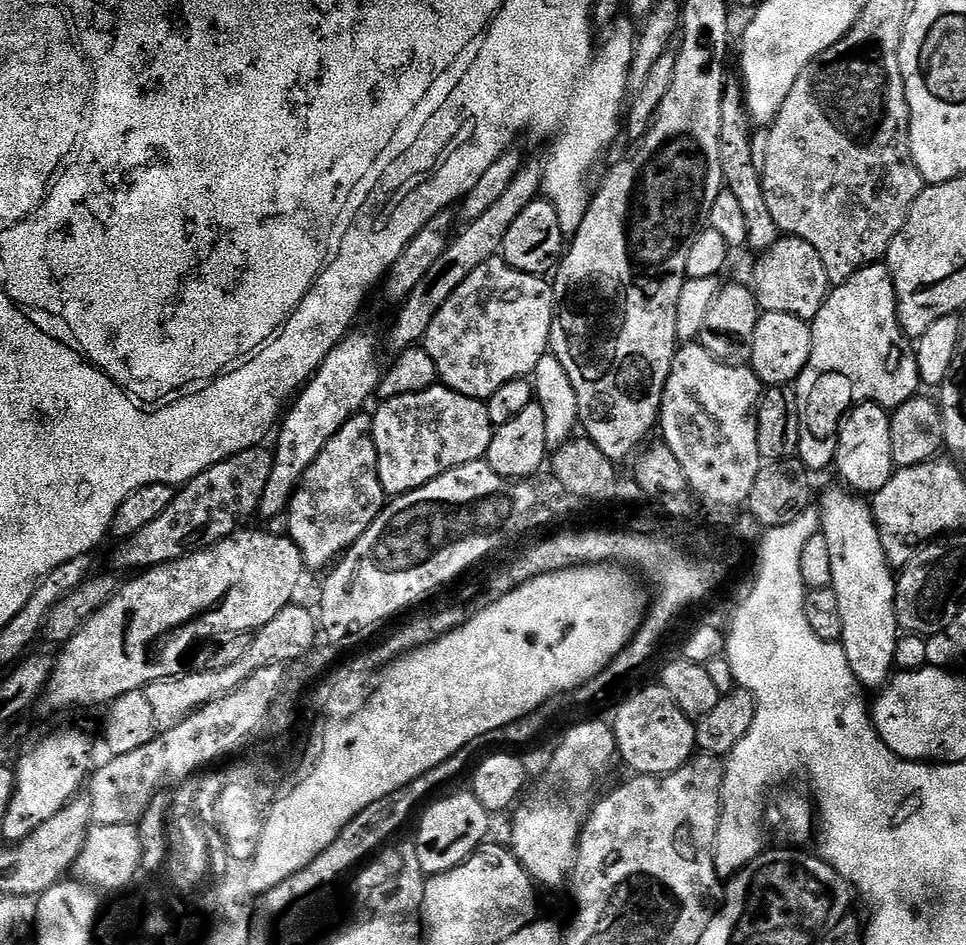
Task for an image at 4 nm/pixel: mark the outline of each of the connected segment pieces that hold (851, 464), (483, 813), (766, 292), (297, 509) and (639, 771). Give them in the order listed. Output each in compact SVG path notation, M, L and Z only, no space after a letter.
M858 404L843 420L840 421L840 437L836 439L835 471L840 471L840 476L845 485L857 494L875 494L890 482L894 471L892 455L890 454L890 426L891 415L879 404Z
M471 791L456 792L453 796L444 796L441 800L433 799L427 805L424 817L416 828L416 852L414 858L422 866L424 875L441 876L454 870L461 862L468 859L481 844L489 839L488 820L490 813Z
M784 236L759 257L756 264L756 302L760 312L794 314L794 318L813 321L822 310L830 291L830 281L818 250L810 242L802 242L797 236Z
M357 414L322 446L322 454L314 458L300 480L288 502L286 535L298 546L305 569L327 569L366 534L385 503L384 487L378 478L378 450L374 450L372 417Z
M663 686L656 688L644 688L641 692L633 694L629 700L624 700L616 708L616 721L611 721L610 727L616 736L616 750L619 759L624 759L637 776L665 776L674 770L678 770L683 764L687 764L697 751L696 725L693 717L679 708L670 698L668 691Z

